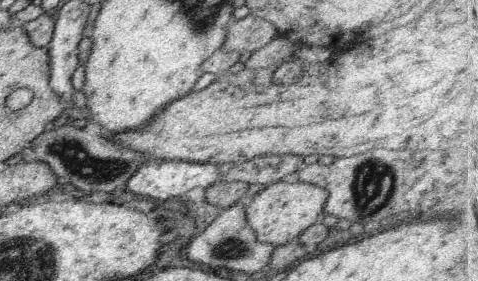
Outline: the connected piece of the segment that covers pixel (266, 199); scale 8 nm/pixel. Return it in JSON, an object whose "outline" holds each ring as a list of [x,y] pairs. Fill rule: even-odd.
{"outline":[[[299,179],[296,183],[277,181],[256,192],[244,203],[247,224],[256,232],[259,242],[281,246],[299,235],[323,213],[327,189]]]}

